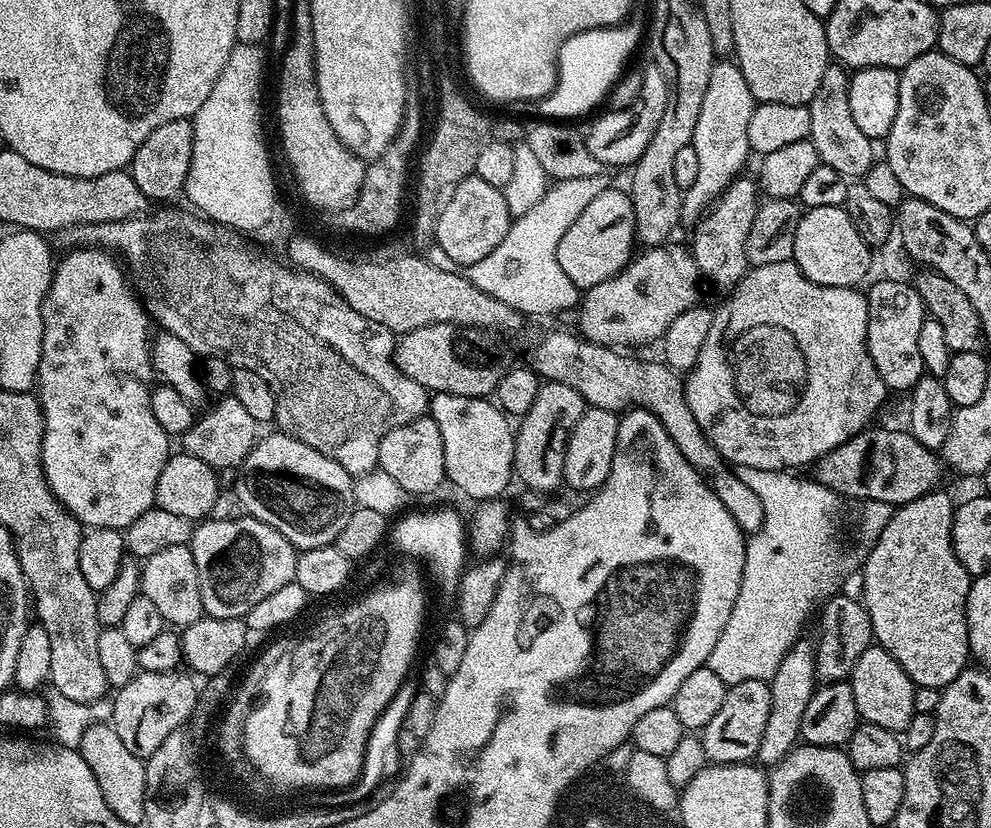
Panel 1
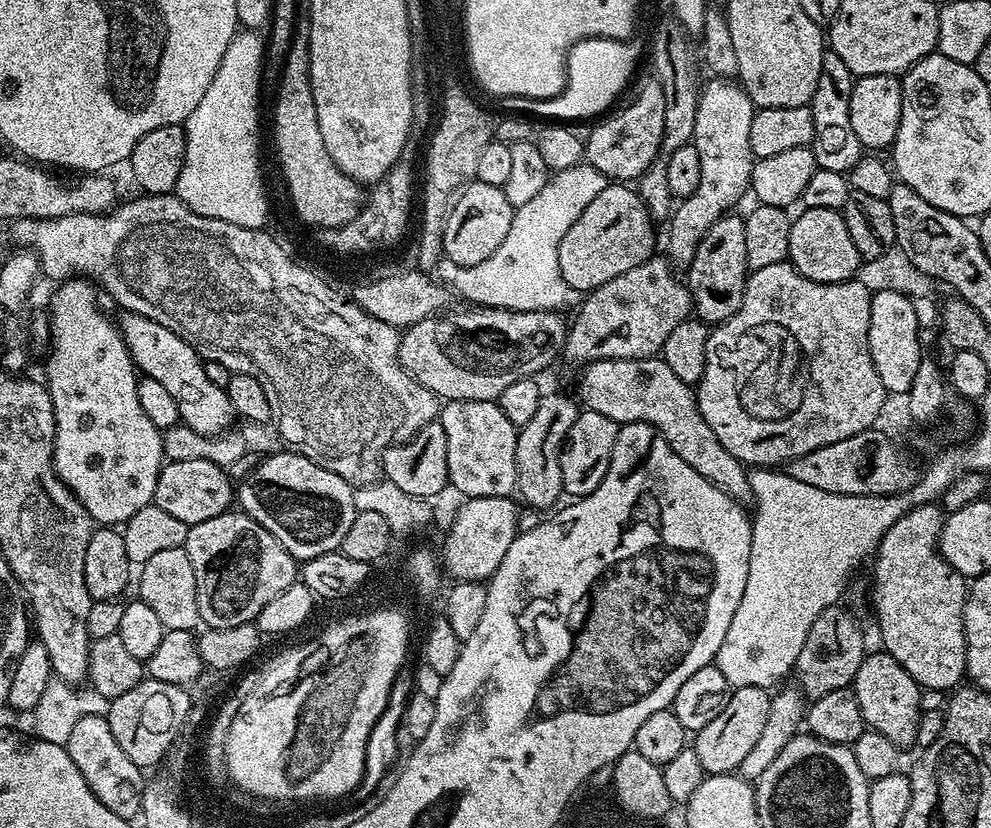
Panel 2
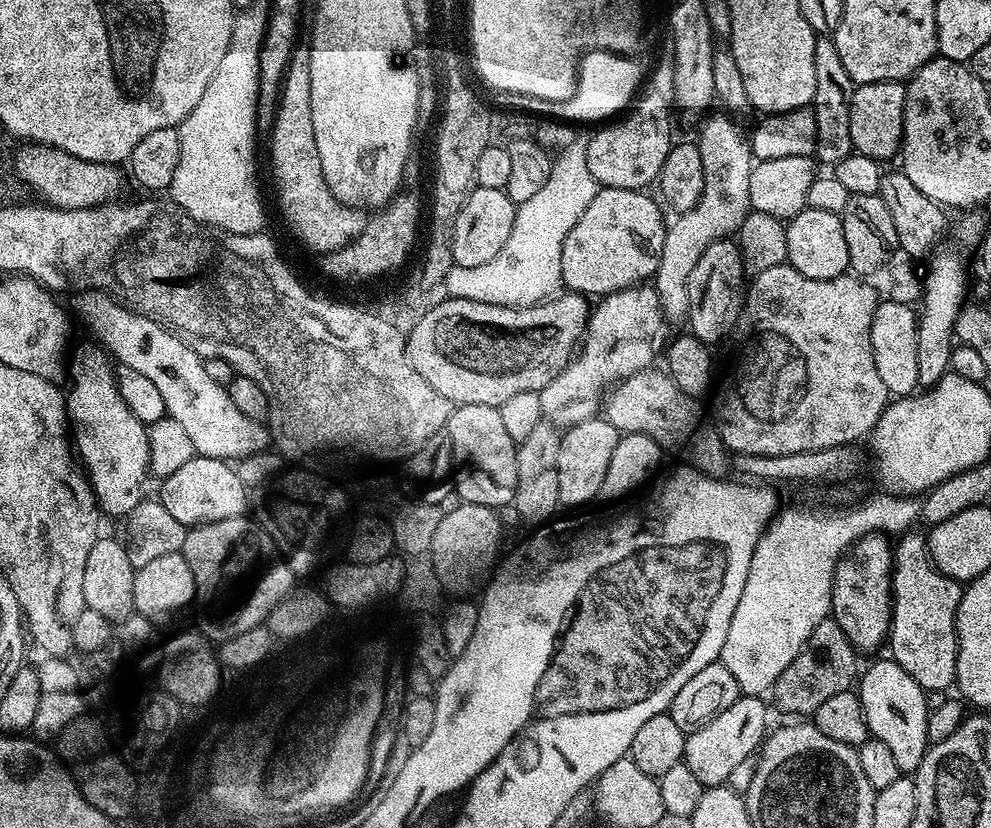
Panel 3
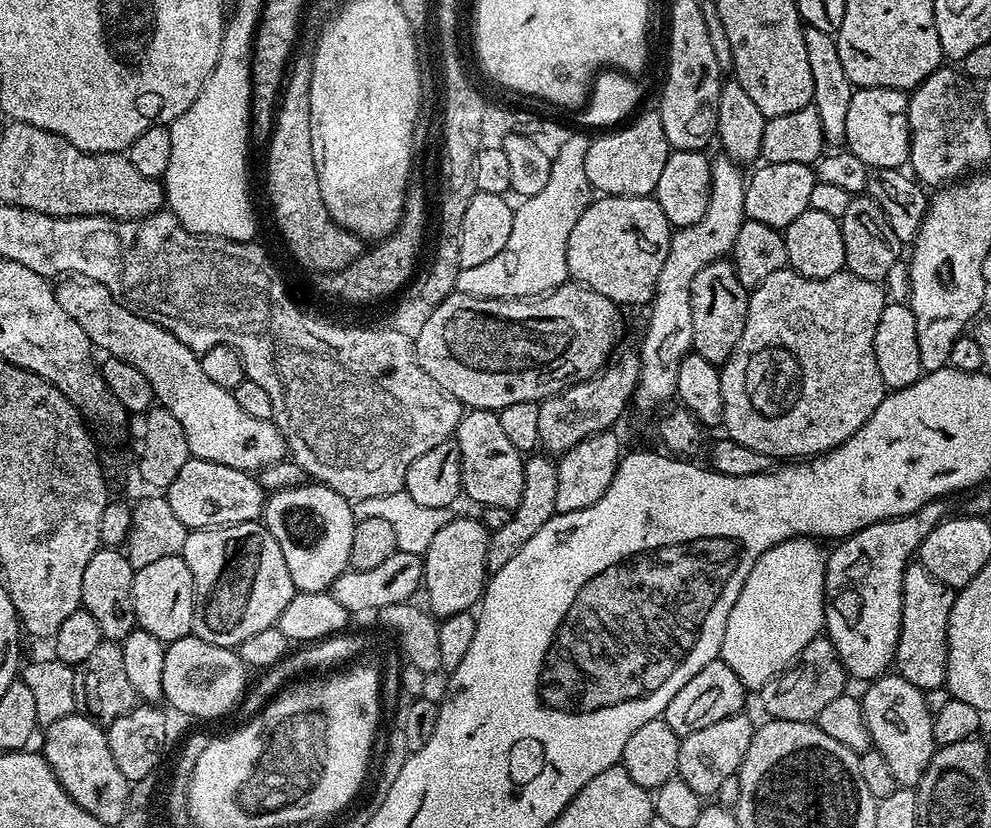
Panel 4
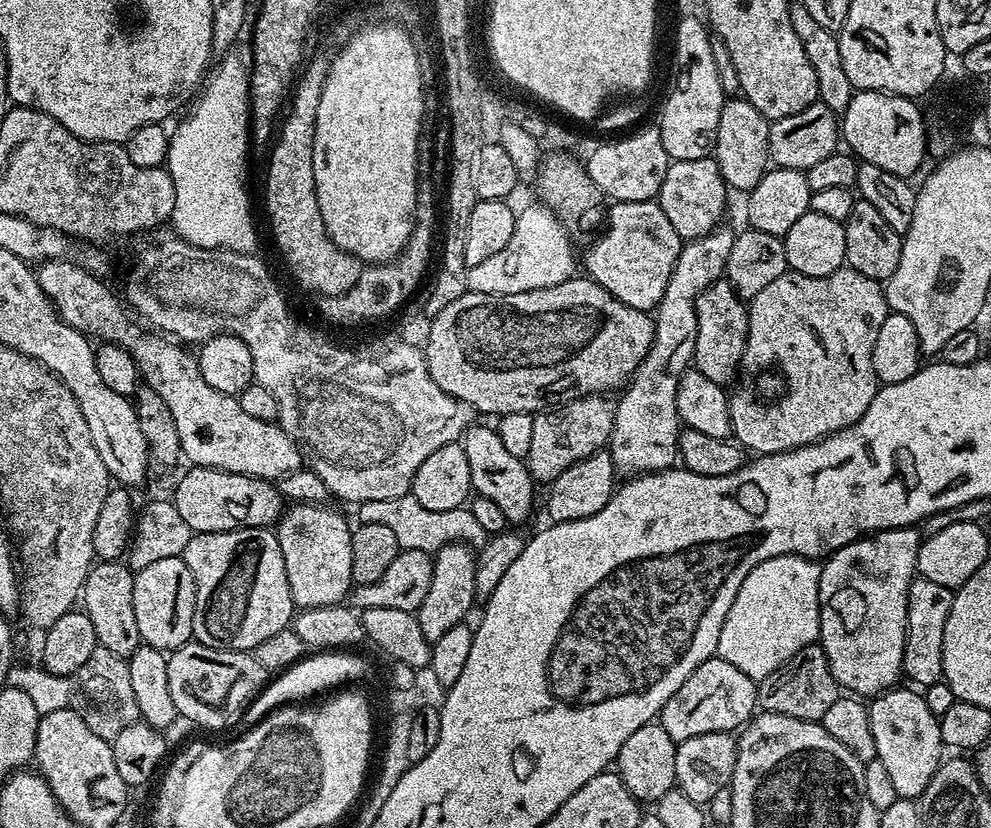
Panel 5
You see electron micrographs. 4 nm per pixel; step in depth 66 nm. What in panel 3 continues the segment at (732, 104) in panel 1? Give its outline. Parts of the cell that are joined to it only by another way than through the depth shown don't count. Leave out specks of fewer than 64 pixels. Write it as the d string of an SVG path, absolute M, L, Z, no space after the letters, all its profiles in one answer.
M709 115L703 121L705 124L700 128L698 143L702 154L702 178L704 179L702 194L694 207L679 213L675 217L676 221L673 224L671 221L667 225L664 233L662 258L658 262L658 270L654 277L654 287L657 294L660 295L660 304L663 306L664 315L669 321L683 321L688 315L688 283L690 282L690 274L694 271L694 265L698 263L698 258L702 258L702 250L706 250L706 246L710 246L712 242L718 242L739 233L742 222L748 217L748 213L752 211L752 203L750 202L750 174L754 163L752 145L746 132L743 132L732 121L735 119L731 115L720 115L724 116Z

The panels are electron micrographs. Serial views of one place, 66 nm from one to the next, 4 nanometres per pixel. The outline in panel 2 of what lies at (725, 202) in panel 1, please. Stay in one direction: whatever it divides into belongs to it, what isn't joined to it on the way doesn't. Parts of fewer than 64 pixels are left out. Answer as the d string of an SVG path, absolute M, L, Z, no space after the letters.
M738 214L723 216L698 242L698 250L692 263L687 265L686 283L692 296L692 307L697 320L709 326L726 322L742 306L744 291L748 285L750 269L746 262L746 226L744 216Z

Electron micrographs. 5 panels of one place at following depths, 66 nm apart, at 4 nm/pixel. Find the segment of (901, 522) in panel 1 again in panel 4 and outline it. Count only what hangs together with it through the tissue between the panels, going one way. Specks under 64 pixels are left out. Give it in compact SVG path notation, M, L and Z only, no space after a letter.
M918 562L909 563L904 571L904 593L902 594L902 626L896 647L895 671L906 682L918 686L923 693L945 687L948 679L948 615L956 601L956 592L950 586L938 582L926 566Z

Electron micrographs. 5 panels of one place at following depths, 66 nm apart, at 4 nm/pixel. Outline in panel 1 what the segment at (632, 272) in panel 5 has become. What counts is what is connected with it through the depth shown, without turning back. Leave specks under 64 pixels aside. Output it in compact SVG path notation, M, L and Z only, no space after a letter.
M610 186L602 190L602 194L578 214L574 226L562 234L562 242L558 242L558 266L562 266L574 286L587 290L619 274L634 259L637 248L632 197L627 191L619 192L616 186Z

